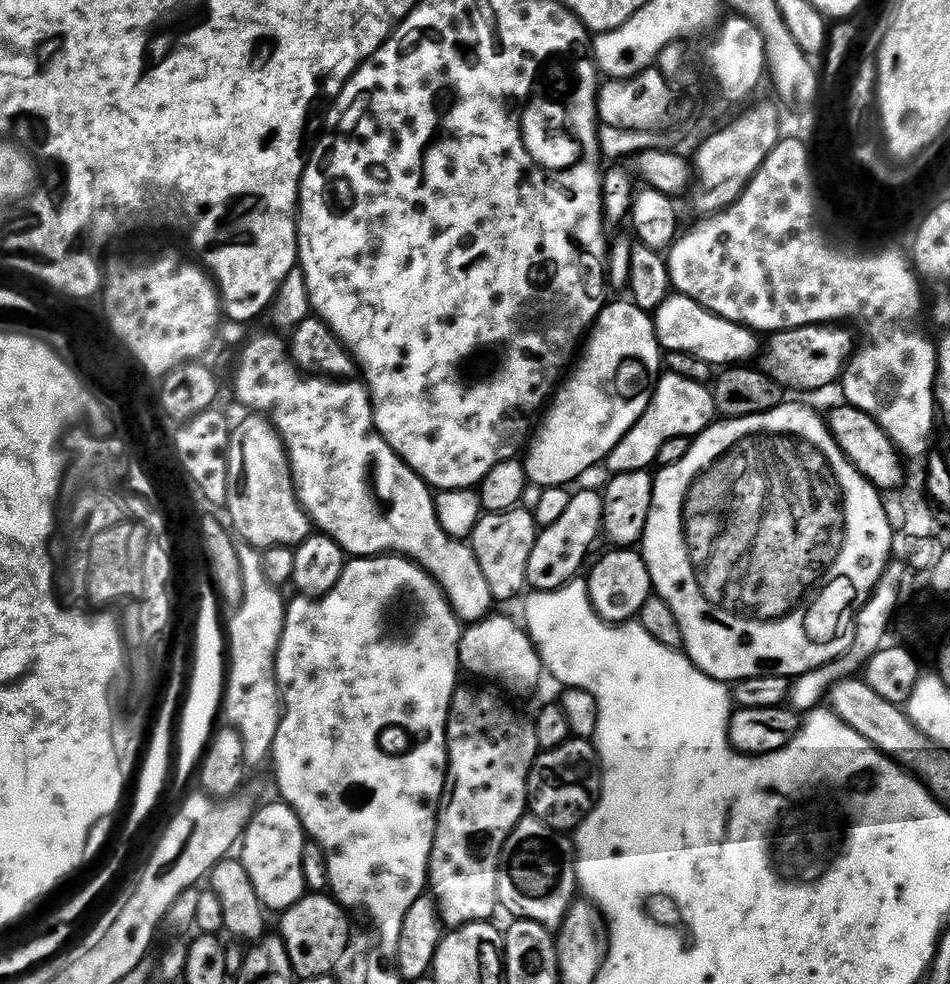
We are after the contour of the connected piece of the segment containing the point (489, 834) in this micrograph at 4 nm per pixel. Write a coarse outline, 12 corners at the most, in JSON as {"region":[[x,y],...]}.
{"region":[[457,687],[428,863],[448,930],[493,919],[535,719]]}

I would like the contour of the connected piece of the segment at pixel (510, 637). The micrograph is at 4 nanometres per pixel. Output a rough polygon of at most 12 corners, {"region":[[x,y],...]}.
{"region":[[489,615],[463,631],[461,667],[526,692],[544,676],[527,631]]}

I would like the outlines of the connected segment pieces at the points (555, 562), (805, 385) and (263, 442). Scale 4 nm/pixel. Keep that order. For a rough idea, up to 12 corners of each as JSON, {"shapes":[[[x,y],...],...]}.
{"shapes":[[[599,491],[571,497],[537,535],[526,566],[532,592],[581,575],[604,527]],[[844,326],[773,332],[758,367],[786,390],[820,392],[854,351]],[[269,417],[233,427],[226,511],[249,547],[296,548],[312,523]]]}

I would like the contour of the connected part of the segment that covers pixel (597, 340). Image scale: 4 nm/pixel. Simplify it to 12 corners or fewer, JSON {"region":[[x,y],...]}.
{"region":[[605,303],[527,445],[529,483],[570,482],[650,406],[653,317]]}

